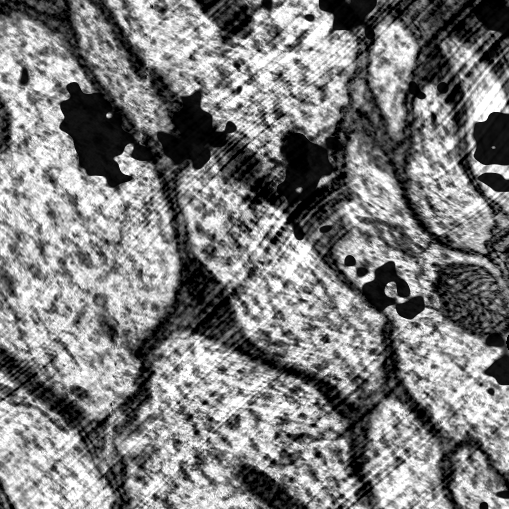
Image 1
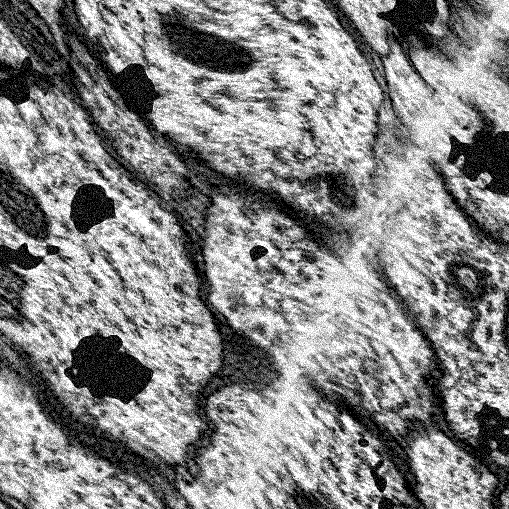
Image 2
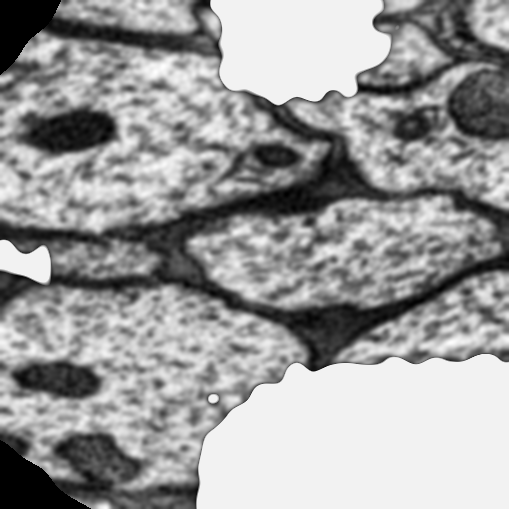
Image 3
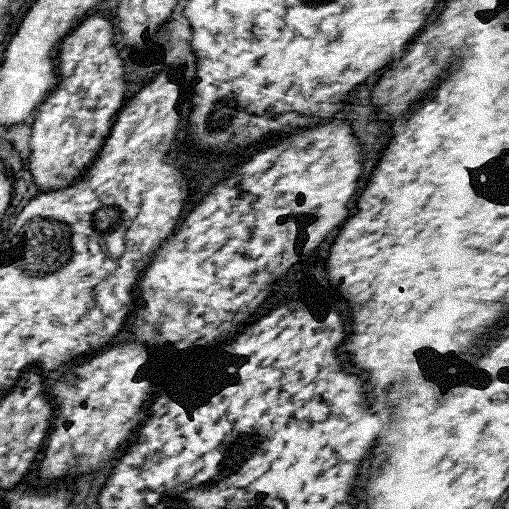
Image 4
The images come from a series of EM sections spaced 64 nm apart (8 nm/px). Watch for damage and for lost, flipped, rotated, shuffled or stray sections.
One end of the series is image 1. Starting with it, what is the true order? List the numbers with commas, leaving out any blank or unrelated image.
1, 3, 2, 4

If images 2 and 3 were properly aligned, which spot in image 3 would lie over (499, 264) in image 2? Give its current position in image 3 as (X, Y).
(428, 95)

